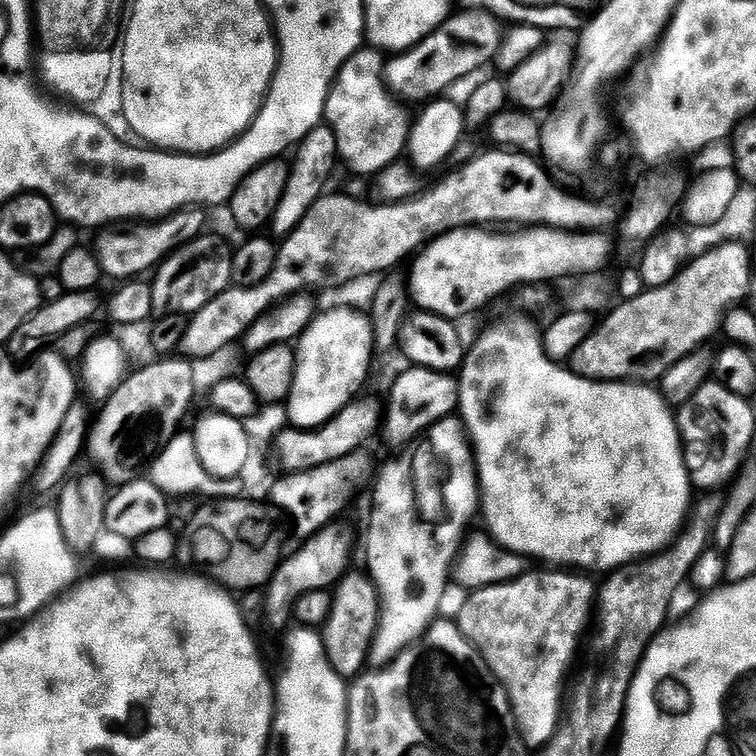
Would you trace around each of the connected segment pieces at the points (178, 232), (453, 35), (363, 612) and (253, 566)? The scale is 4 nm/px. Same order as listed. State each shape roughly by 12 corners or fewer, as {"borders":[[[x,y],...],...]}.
{"borders":[[[207,212],[106,235],[103,273],[132,280],[205,233]],[[457,11],[391,57],[386,83],[403,101],[431,101],[502,43],[501,21]],[[371,577],[337,585],[322,630],[335,672],[364,670],[379,628]],[[217,499],[188,552],[240,594],[271,584],[290,536],[271,503]]]}

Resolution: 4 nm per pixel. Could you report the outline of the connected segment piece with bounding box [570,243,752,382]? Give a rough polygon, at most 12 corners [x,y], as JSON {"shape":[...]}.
{"shape":[[743,243],[617,303],[570,357],[587,380],[660,382],[745,303]]}

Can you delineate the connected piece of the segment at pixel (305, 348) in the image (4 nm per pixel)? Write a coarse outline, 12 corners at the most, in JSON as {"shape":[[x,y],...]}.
{"shape":[[321,311],[298,341],[289,421],[324,423],[361,395],[374,353],[363,311]]}

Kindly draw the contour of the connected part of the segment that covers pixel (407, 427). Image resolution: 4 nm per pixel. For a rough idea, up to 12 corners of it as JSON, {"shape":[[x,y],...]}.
{"shape":[[415,366],[392,388],[382,436],[411,445],[460,403],[455,375]]}

